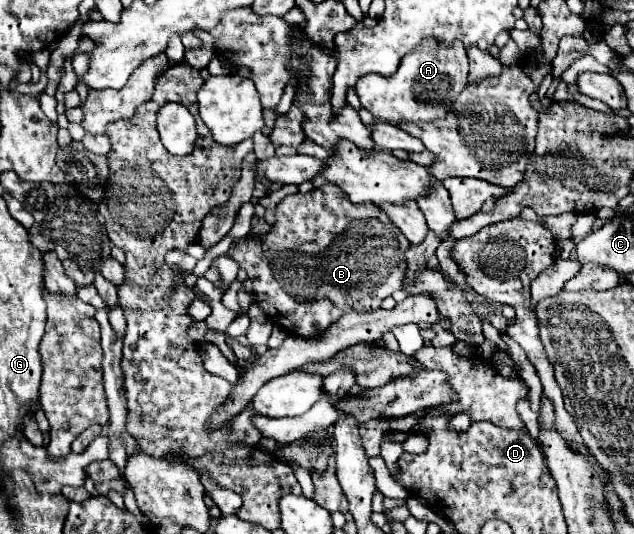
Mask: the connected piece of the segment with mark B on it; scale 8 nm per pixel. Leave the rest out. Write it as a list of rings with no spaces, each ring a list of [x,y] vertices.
[[[331,183],[305,195],[295,193],[285,197],[277,205],[275,227],[261,239],[249,239],[237,239],[231,245],[229,255],[247,269],[253,281],[255,303],[269,315],[269,319],[303,339],[319,337],[345,313],[377,311],[385,297],[403,287],[407,269],[405,253],[409,249],[409,241],[395,225],[391,225],[387,213],[383,213],[383,209],[379,209],[375,203],[355,205],[349,201],[347,193]]]

